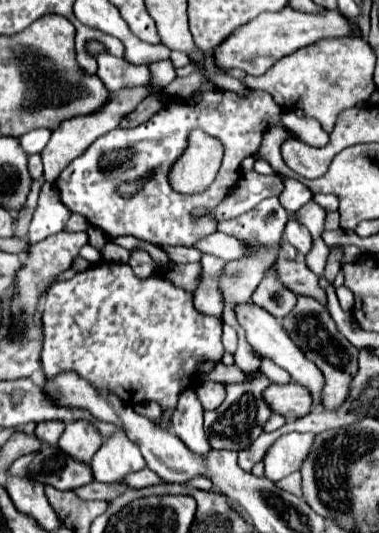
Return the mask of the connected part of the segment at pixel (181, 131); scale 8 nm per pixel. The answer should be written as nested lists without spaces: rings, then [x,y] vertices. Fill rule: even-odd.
[[[207,82],[207,84],[203,84],[199,90],[195,90],[195,92],[193,92],[189,98],[185,98],[185,100],[181,100],[181,98],[171,98],[171,100],[169,100],[169,102],[167,102],[155,116],[151,116],[147,122],[143,122],[143,124],[139,124],[139,126],[135,126],[135,128],[115,128],[115,130],[111,130],[109,134],[103,134],[97,142],[93,142],[93,144],[91,144],[91,146],[89,146],[77,160],[73,160],[73,162],[59,174],[59,178],[57,178],[57,188],[59,188],[61,200],[65,200],[65,206],[67,206],[71,212],[77,212],[77,214],[85,216],[87,222],[89,222],[91,226],[101,228],[109,238],[113,238],[113,236],[135,236],[135,238],[145,240],[145,242],[151,242],[151,244],[193,246],[199,238],[209,236],[209,234],[213,234],[213,232],[217,230],[217,222],[215,222],[215,218],[213,218],[211,214],[205,214],[205,216],[195,218],[195,216],[193,216],[193,210],[195,210],[195,208],[213,210],[213,208],[215,208],[215,206],[229,194],[229,190],[231,190],[231,188],[237,184],[237,180],[239,180],[239,174],[241,174],[241,160],[247,158],[247,156],[253,156],[253,152],[257,152],[257,150],[261,148],[265,130],[267,130],[269,126],[273,126],[273,124],[281,124],[281,114],[283,114],[283,108],[277,106],[277,104],[271,100],[271,96],[269,96],[267,92],[261,92],[261,90],[249,90],[249,94],[239,94],[239,92],[225,90],[225,88],[219,88],[219,86]],[[195,128],[201,128],[203,132],[207,132],[209,136],[217,138],[217,140],[225,146],[225,160],[221,162],[221,168],[219,168],[219,172],[217,172],[217,178],[213,180],[213,184],[211,184],[207,190],[203,190],[203,192],[199,192],[199,194],[181,194],[181,192],[169,190],[169,170],[173,168],[175,160],[179,160],[181,154],[187,150],[187,146],[189,146],[189,140],[187,140],[187,138],[189,138],[189,132],[195,130]]]

